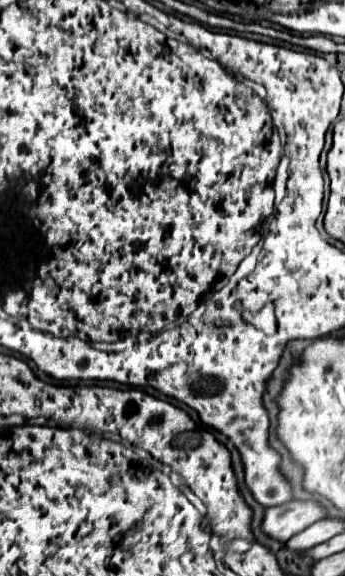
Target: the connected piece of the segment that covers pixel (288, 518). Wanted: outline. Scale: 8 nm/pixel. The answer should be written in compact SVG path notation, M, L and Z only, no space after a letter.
M289 501L279 507L265 509L261 531L275 541L287 541L323 517L325 509L315 501Z

